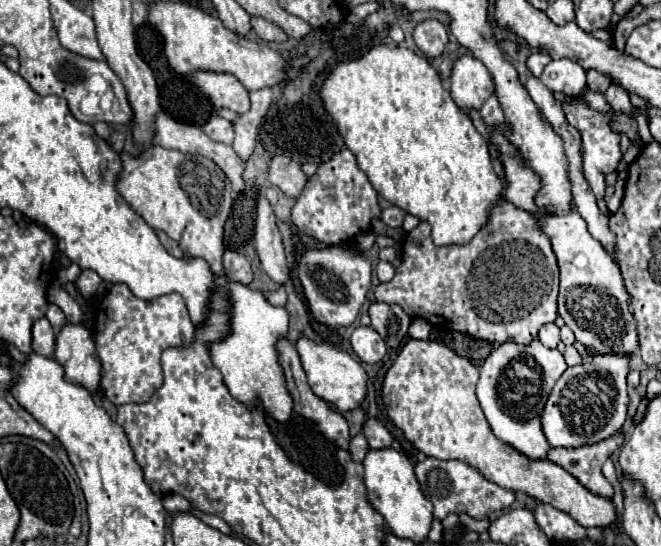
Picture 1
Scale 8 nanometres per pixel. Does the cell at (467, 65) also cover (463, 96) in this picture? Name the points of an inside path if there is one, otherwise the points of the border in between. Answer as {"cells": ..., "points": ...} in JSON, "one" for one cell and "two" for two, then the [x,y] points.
{"cells":"one","points":[[471,81]]}

